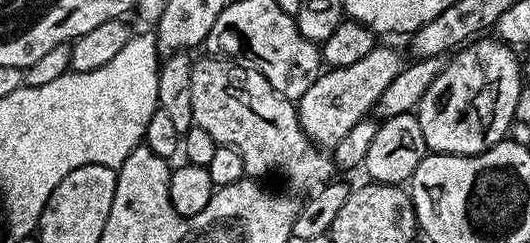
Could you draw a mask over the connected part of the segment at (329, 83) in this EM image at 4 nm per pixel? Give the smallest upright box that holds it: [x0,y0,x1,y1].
[296,45,404,149]

